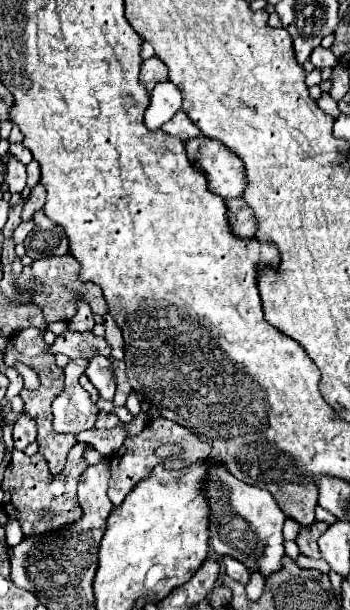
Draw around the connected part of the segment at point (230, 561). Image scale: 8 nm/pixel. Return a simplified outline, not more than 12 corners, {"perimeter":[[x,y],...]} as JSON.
{"perimeter":[[221,557],[229,577],[249,581],[249,569],[233,557]]}

